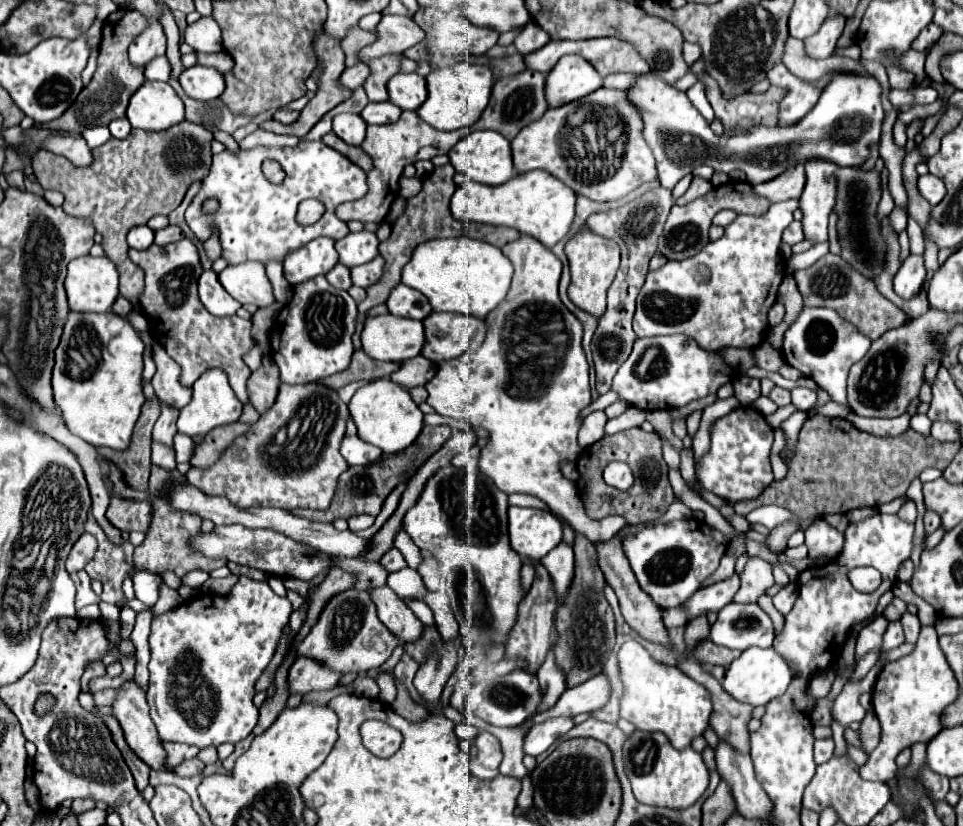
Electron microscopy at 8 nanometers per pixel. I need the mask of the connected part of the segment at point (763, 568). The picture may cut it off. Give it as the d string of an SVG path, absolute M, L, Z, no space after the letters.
M749 557L739 577L741 577L741 589L735 595L739 603L757 603L757 599L765 595L769 587L775 585L773 575L771 575L771 565L757 557Z

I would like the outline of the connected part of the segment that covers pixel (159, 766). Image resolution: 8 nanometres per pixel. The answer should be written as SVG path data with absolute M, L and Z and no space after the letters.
M127 681L119 689L113 711L125 731L127 745L133 749L133 753L155 771L173 771L171 767L167 767L167 753L149 717L145 693L133 681Z

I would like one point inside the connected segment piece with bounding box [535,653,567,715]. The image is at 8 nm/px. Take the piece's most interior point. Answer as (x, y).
(551, 681)

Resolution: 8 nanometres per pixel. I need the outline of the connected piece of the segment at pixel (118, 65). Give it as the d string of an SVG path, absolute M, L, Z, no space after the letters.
M119 9L111 17L103 21L103 37L99 45L99 61L97 61L97 71L93 73L91 83L79 93L75 105L63 113L63 117L45 123L45 125L35 125L35 127L47 127L51 131L67 131L67 133L83 133L85 127L91 125L109 125L113 119L125 117L125 109L129 103L129 97L143 85L145 77L141 69L135 69L127 57L127 47L129 43L147 27L147 21L143 19L141 13L135 13L131 9Z

